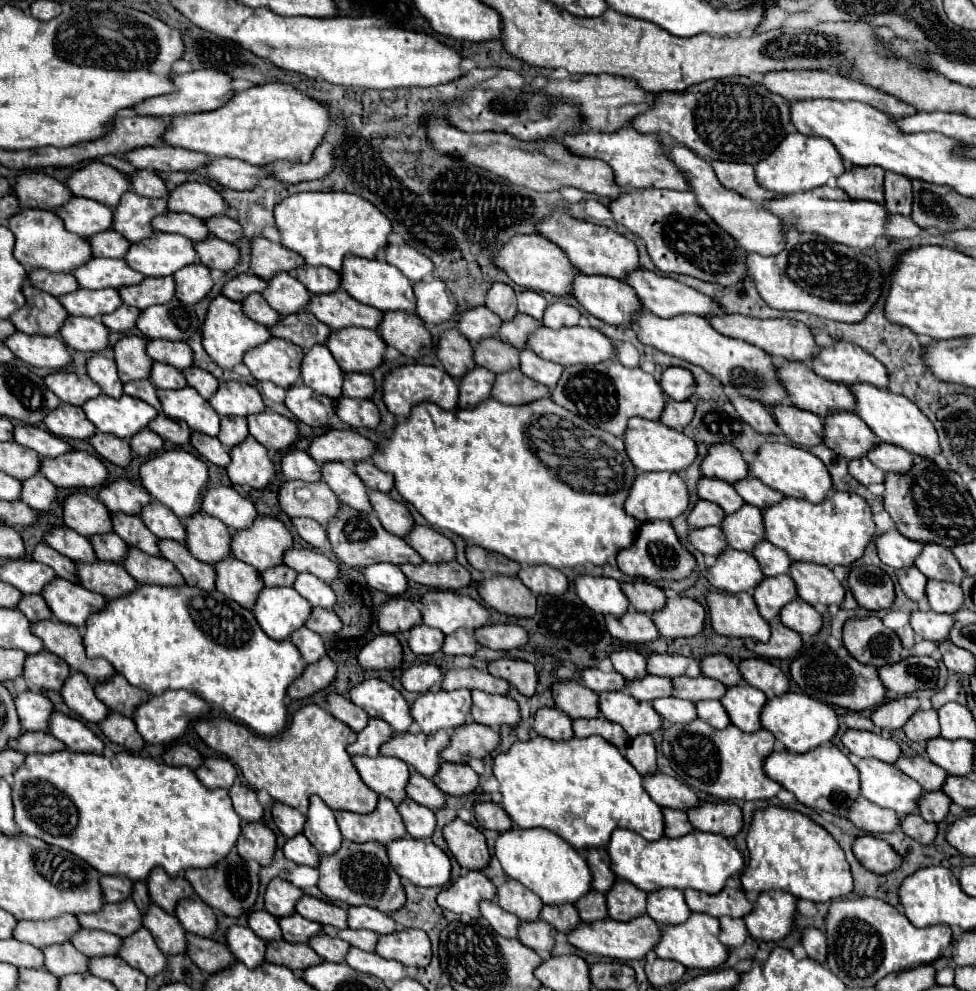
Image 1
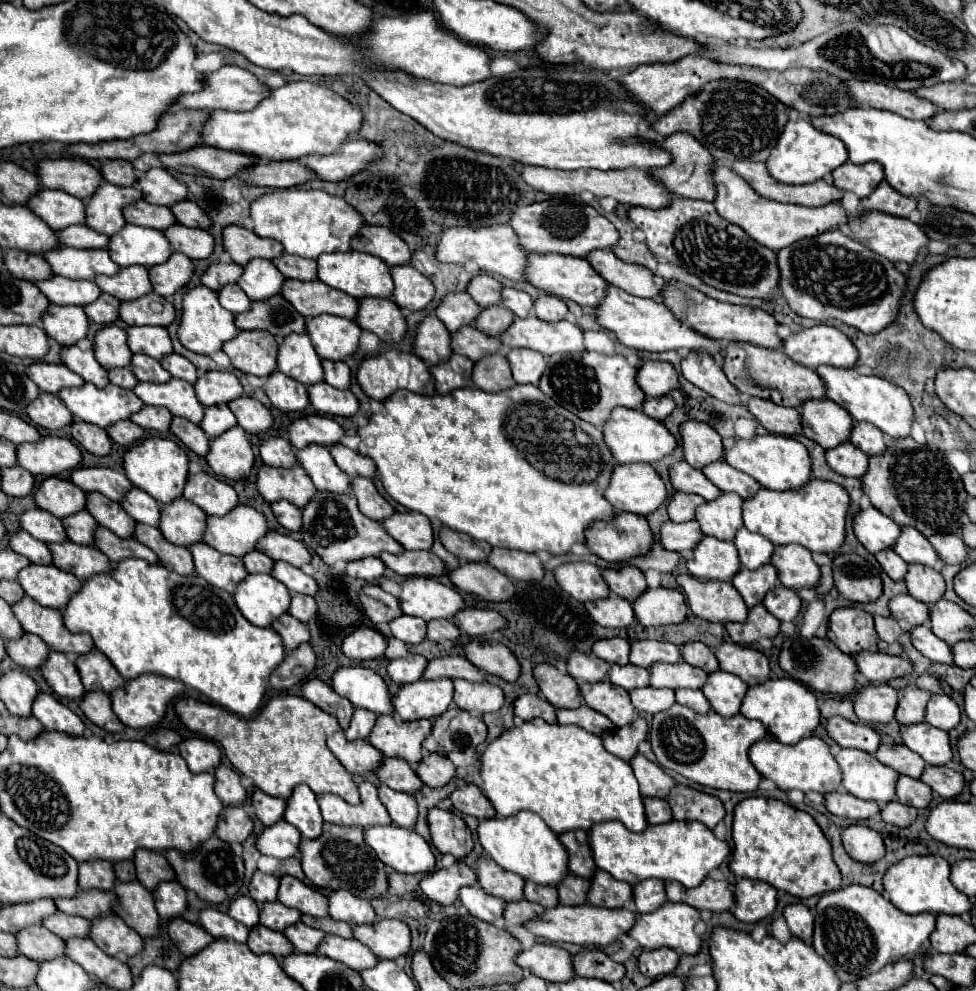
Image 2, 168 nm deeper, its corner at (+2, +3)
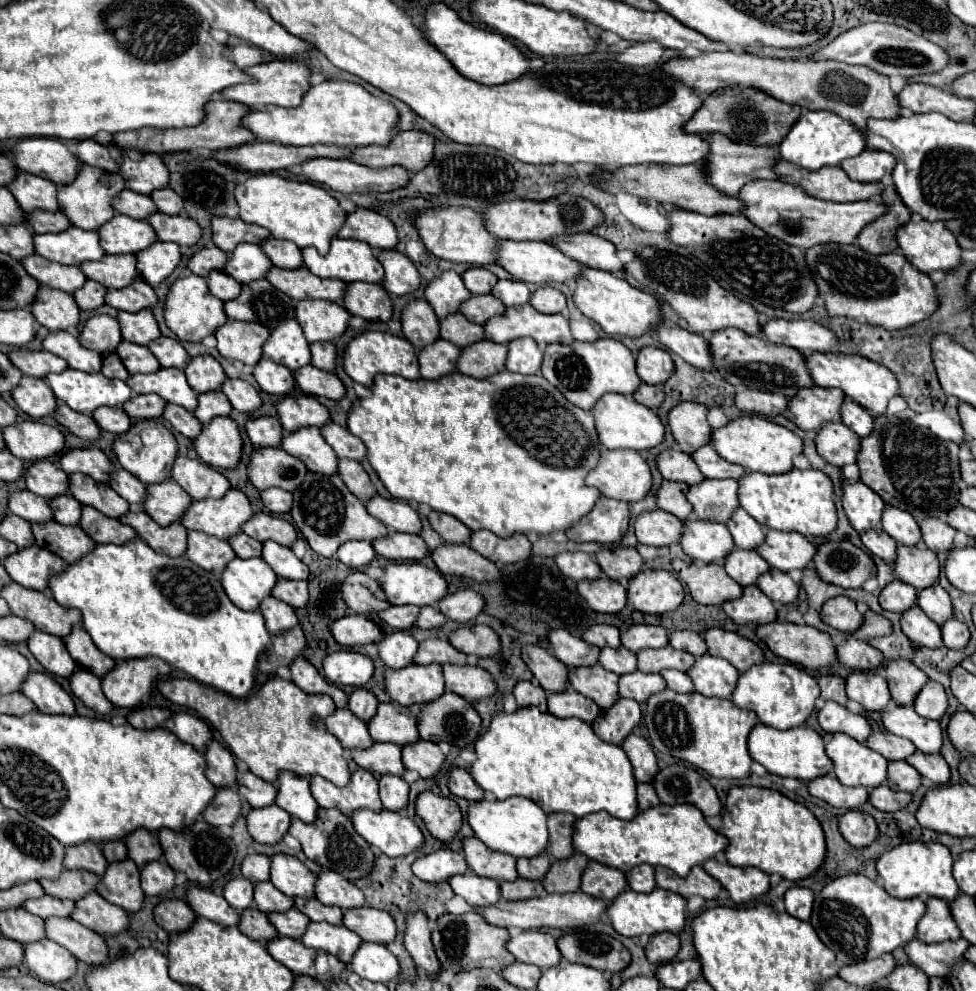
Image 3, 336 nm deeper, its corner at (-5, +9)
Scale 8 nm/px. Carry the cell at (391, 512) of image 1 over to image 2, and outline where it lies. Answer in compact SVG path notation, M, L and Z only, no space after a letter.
M354 477L350 481L350 487L352 487L352 493L358 501L358 509L374 519L374 521L382 521L386 517L390 517L394 513L392 505L376 491L372 479L366 479L366 477Z

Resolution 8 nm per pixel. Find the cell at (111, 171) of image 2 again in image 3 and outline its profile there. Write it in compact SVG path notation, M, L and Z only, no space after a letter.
M85 139L79 143L75 153L77 153L77 157L81 157L83 163L87 163L91 167L99 167L109 173L119 173L119 161L111 157L107 145L99 145L91 139Z

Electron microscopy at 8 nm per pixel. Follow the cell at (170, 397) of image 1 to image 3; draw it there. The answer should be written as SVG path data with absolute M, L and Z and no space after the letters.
M161 367L157 373L131 375L127 379L127 385L133 389L135 395L157 393L165 401L181 405L187 411L197 409L197 393L189 389L187 377L181 369L163 369Z

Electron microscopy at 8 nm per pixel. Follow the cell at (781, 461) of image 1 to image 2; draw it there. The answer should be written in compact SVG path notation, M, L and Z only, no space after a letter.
M756 435L754 439L736 439L732 449L724 449L724 461L742 473L748 473L762 487L772 491L798 489L810 479L812 471L806 447L784 435Z

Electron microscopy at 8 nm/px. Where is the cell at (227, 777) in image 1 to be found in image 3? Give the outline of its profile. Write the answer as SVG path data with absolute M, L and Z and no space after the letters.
M177 713L177 715L173 715L173 717L165 723L165 727L167 727L173 735L177 735L181 741L193 745L199 753L205 753L209 741L213 739L213 733L211 733L211 729L207 727L207 723L201 721L201 719L195 717L195 715L189 715L189 713Z

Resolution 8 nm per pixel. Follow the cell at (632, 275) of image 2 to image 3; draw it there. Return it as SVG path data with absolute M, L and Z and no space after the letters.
M579 233L579 235L569 235L569 237L557 237L553 245L559 247L571 259L587 267L625 277L625 267L617 257L617 249L607 239L601 239L593 233Z

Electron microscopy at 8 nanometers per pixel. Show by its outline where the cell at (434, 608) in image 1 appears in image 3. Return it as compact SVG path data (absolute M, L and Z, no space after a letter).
M421 563L387 565L381 587L393 605L437 605L447 595L443 575Z

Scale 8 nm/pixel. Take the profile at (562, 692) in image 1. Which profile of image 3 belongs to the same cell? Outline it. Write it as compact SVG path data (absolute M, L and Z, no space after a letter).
M527 645L521 649L521 655L527 667L533 671L535 679L547 693L559 693L569 689L569 669L557 661L557 657L549 655L539 645Z

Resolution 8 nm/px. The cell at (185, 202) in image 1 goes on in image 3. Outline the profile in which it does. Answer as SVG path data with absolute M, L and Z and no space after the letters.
M147 153L139 161L131 161L129 157L123 157L119 173L127 179L129 189L143 195L169 187L169 169L161 159L161 155L155 153Z

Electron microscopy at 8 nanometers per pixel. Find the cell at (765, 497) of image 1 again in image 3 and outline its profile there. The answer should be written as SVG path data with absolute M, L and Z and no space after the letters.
M705 445L699 451L695 451L691 455L697 463L697 467L701 469L701 473L709 479L741 479L747 475L747 471L735 463L727 463L723 457L719 457L719 453L711 447Z

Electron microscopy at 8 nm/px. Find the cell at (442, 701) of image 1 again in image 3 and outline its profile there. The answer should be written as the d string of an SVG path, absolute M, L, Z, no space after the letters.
M409 665L405 669L389 669L385 673L387 693L399 705L427 705L445 693L445 677L441 665Z

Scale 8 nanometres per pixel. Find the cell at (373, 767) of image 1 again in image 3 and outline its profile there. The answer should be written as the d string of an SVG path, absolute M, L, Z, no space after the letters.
M337 709L325 719L325 727L339 739L343 749L369 749L373 745L367 725L361 723L349 709Z

